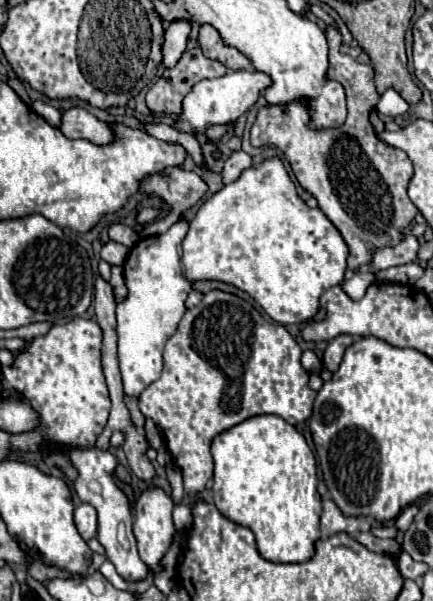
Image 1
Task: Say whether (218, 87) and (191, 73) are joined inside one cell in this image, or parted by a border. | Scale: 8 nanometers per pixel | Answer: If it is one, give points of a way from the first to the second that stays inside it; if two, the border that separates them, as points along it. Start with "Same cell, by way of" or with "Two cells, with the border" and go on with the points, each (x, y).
Two cells, with the border (177, 115), (181, 112), (182, 100), (198, 82), (201, 82), (205, 79), (212, 79), (224, 76), (224, 74), (226, 74), (227, 71)

